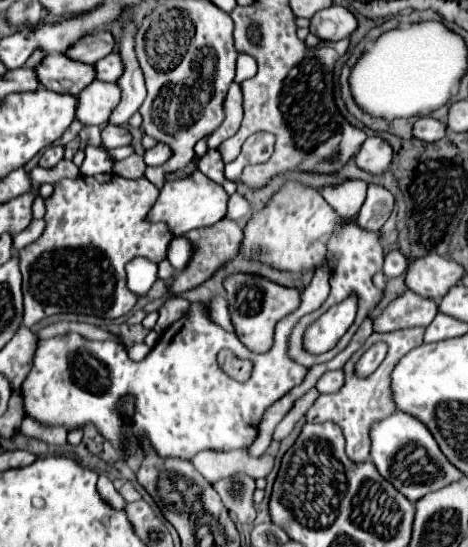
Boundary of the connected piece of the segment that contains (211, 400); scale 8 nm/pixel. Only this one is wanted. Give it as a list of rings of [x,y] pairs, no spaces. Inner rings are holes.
[[[325,262],[319,270],[315,270],[309,286],[301,292],[299,308],[277,323],[275,340],[267,354],[249,352],[235,334],[229,334],[221,326],[213,324],[207,304],[199,302],[191,304],[189,312],[163,332],[157,346],[141,362],[131,362],[125,348],[117,342],[93,342],[75,332],[39,340],[33,366],[27,374],[27,404],[23,404],[25,414],[35,420],[93,422],[97,430],[115,446],[115,450],[121,452],[125,444],[121,438],[123,420],[117,412],[117,400],[127,392],[133,392],[137,396],[133,434],[139,450],[145,436],[163,458],[177,456],[191,460],[205,448],[233,450],[249,446],[257,436],[257,424],[261,422],[265,408],[303,380],[307,368],[295,364],[287,356],[287,338],[295,322],[303,314],[317,310],[327,294],[329,268]],[[221,348],[243,352],[245,358],[253,360],[255,368],[251,380],[245,384],[235,382],[217,366],[215,356]]]

